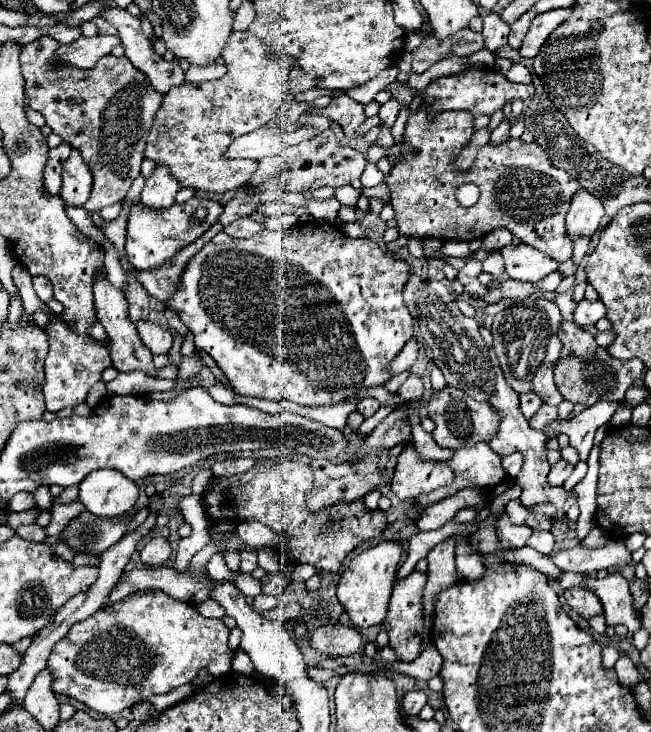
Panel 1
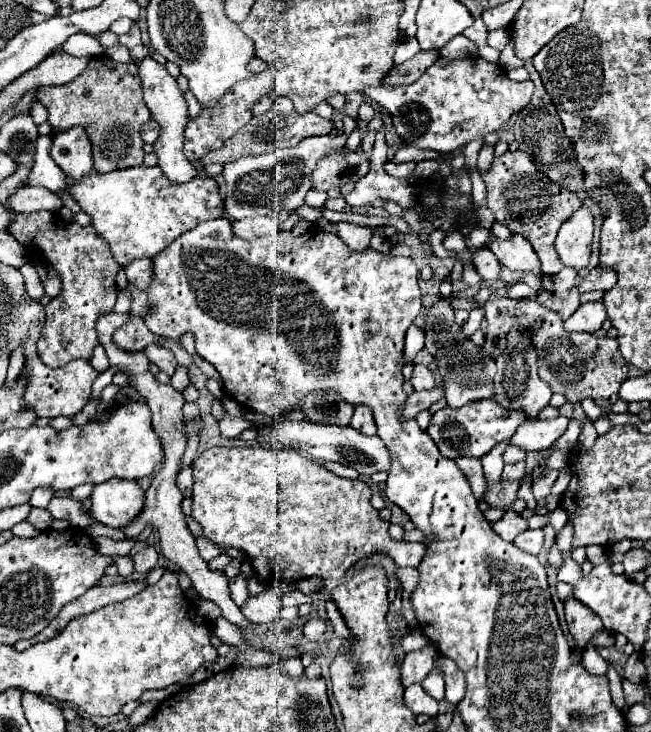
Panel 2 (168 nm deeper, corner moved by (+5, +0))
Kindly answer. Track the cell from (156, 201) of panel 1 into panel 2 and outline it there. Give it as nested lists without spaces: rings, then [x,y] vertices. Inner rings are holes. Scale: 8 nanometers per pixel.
[[[143,58],[139,62],[139,76],[143,80],[143,96],[145,96],[145,104],[153,114],[153,120],[161,126],[161,134],[155,142],[155,154],[159,156],[159,168],[163,170],[163,174],[171,180],[171,182],[187,182],[191,178],[197,176],[197,170],[191,166],[191,162],[187,162],[187,158],[183,156],[183,132],[185,126],[189,122],[187,116],[187,104],[185,98],[175,82],[175,78],[165,70],[165,66],[157,64],[153,58]]]

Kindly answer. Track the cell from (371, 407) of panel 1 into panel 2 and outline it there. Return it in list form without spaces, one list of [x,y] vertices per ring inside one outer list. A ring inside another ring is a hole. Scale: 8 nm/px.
[[[355,406],[355,414],[351,418],[351,428],[355,428],[357,432],[365,434],[365,436],[375,436],[377,434],[377,426],[373,422],[373,414],[367,406]]]

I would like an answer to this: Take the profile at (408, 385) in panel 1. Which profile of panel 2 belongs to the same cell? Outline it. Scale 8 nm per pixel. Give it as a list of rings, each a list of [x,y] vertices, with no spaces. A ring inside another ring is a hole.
[[[415,366],[413,376],[411,376],[411,384],[415,390],[431,390],[435,388],[435,376],[429,370],[429,366]]]

